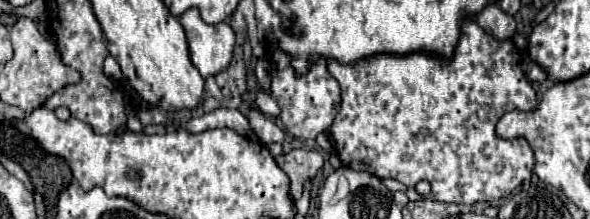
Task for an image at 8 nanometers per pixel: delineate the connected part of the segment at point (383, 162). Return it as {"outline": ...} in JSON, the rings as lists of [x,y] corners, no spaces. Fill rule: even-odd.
{"outline":[[[466,19],[462,23],[460,39],[458,39],[458,45],[454,49],[454,55],[450,59],[440,57],[436,53],[428,53],[428,51],[414,51],[414,53],[406,53],[406,55],[378,53],[372,57],[362,57],[356,63],[340,63],[336,59],[328,59],[328,71],[336,77],[336,81],[342,87],[340,111],[338,111],[338,115],[330,127],[330,135],[336,141],[334,145],[336,145],[336,153],[338,153],[340,161],[350,169],[370,171],[372,175],[376,175],[380,179],[396,179],[396,181],[404,183],[406,187],[414,187],[418,181],[426,179],[432,185],[432,199],[442,201],[442,203],[476,203],[476,201],[492,201],[492,199],[500,199],[500,197],[510,195],[516,187],[520,187],[524,183],[524,179],[528,179],[532,175],[532,165],[534,165],[534,153],[524,139],[512,139],[512,141],[496,139],[496,121],[506,111],[512,111],[512,109],[532,111],[536,107],[536,93],[520,69],[520,53],[516,53],[516,51],[518,49],[510,39],[498,41],[490,33],[480,29],[480,25],[476,25],[476,21]]]}

